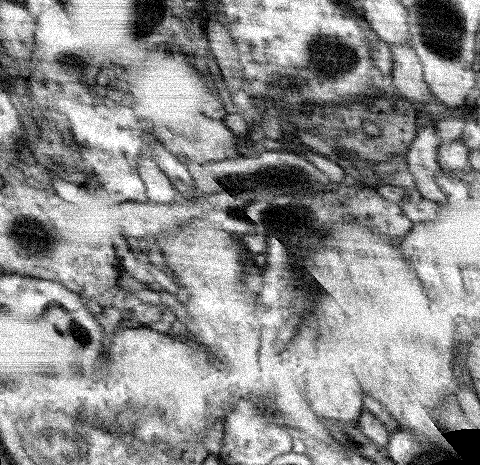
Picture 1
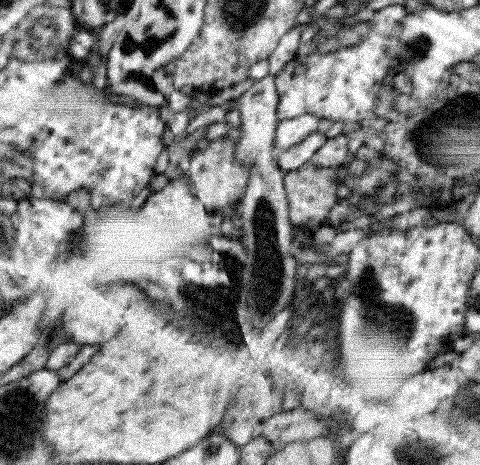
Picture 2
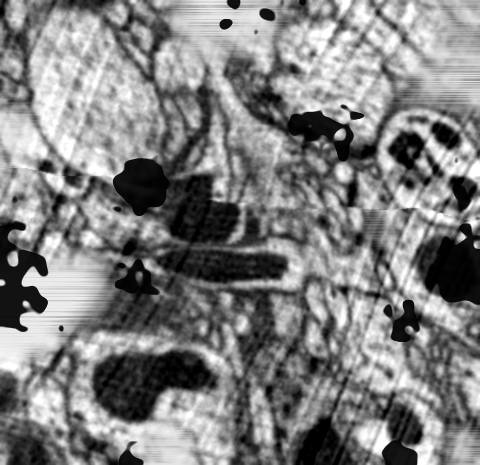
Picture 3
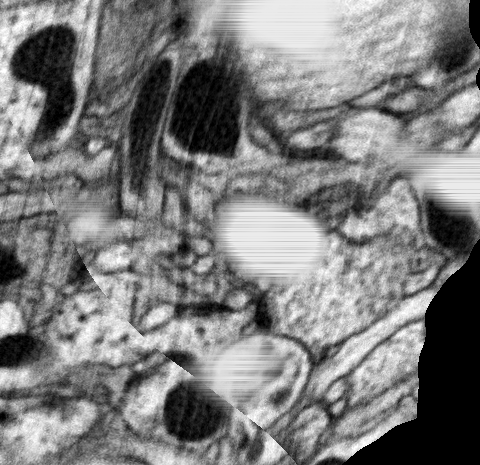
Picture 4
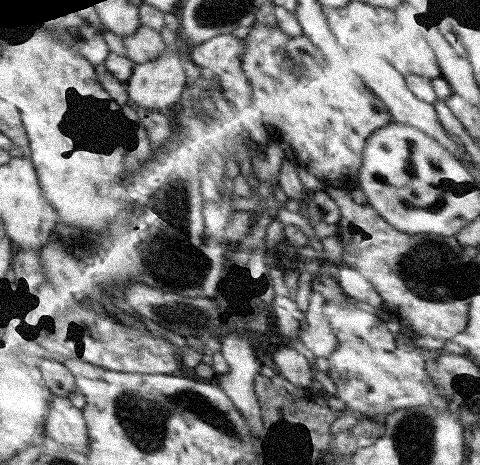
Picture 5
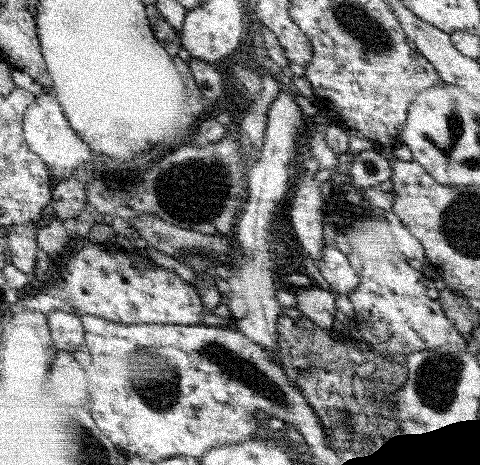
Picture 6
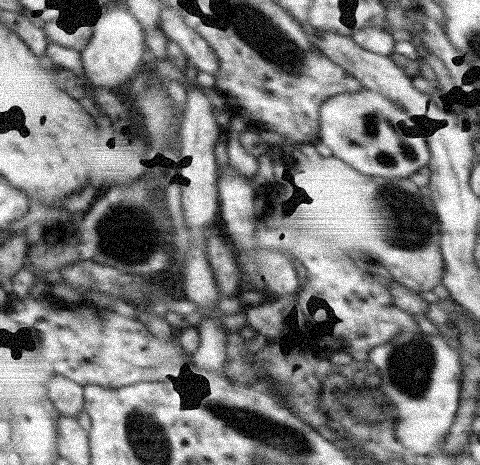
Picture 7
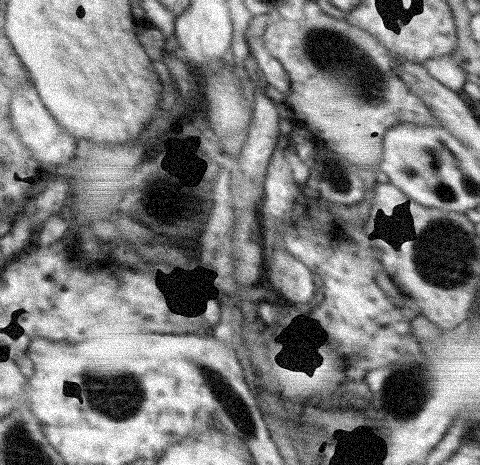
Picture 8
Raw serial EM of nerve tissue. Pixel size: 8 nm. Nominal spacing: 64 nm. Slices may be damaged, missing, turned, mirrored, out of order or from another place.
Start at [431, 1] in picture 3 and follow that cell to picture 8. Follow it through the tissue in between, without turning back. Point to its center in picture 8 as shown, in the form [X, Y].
[414, 27]

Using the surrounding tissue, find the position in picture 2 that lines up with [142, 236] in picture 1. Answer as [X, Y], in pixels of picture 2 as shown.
[243, 114]

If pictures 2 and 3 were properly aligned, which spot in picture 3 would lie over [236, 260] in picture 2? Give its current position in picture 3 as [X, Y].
[223, 237]

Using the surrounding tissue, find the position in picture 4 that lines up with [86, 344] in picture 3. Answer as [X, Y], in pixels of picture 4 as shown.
[85, 8]

